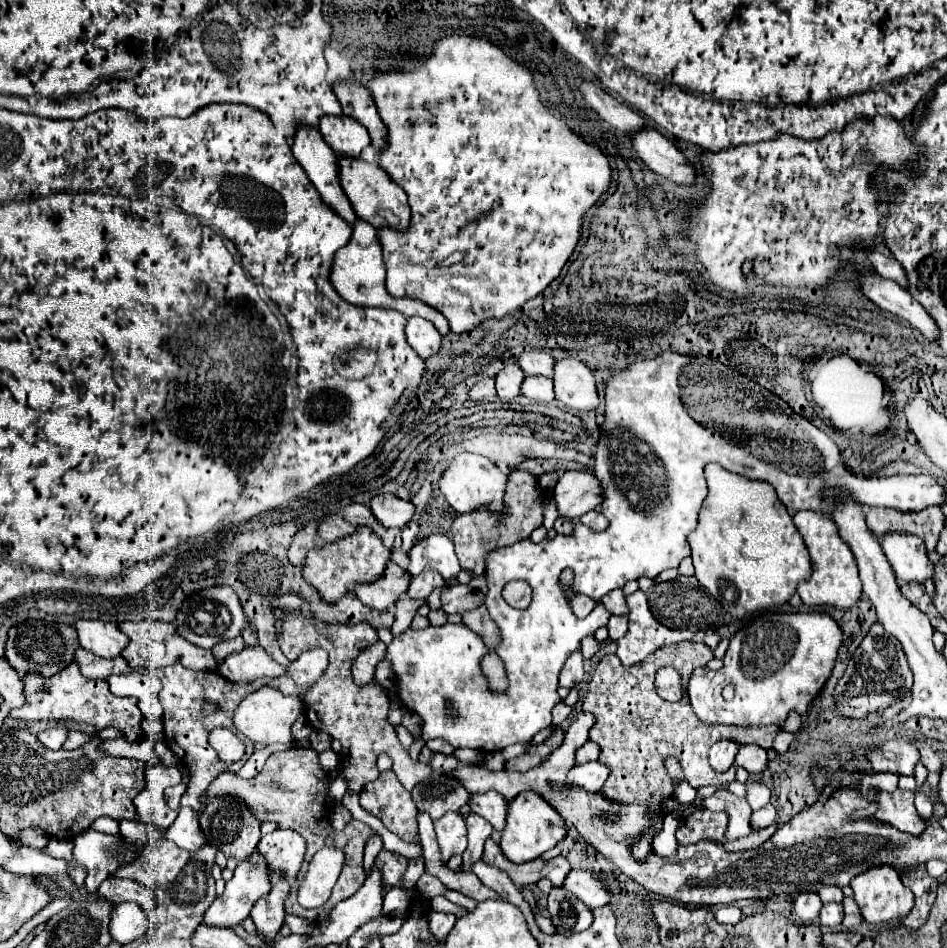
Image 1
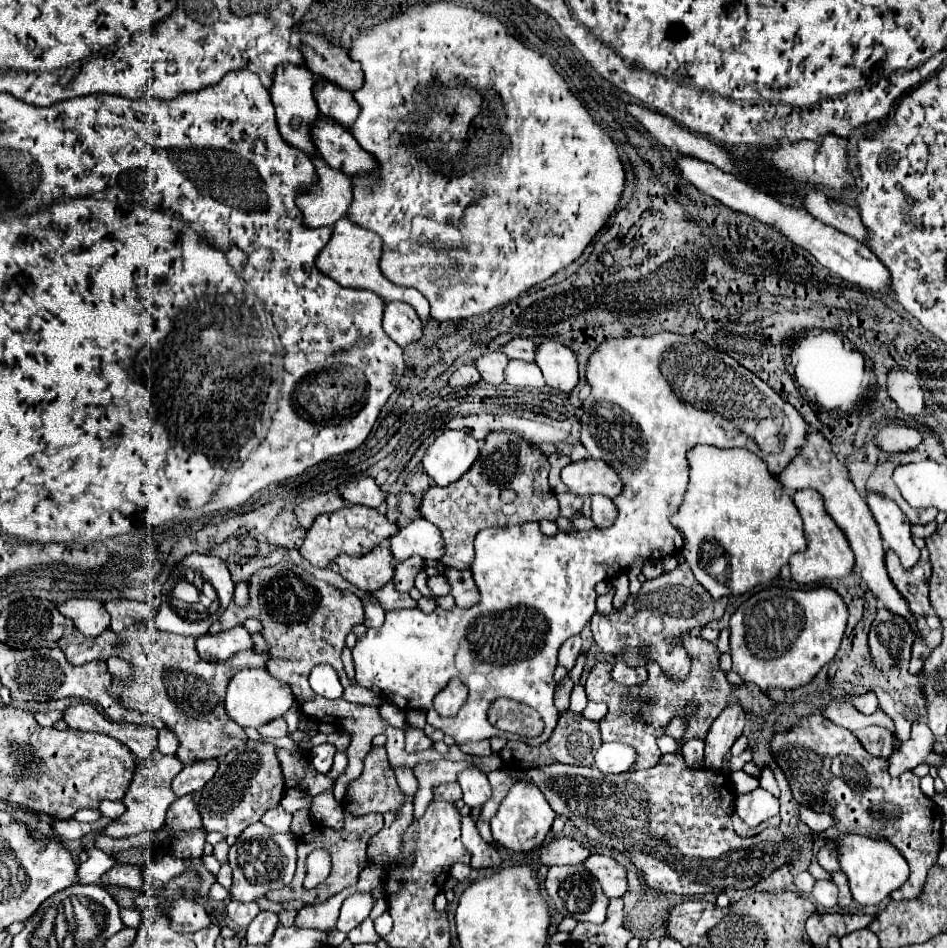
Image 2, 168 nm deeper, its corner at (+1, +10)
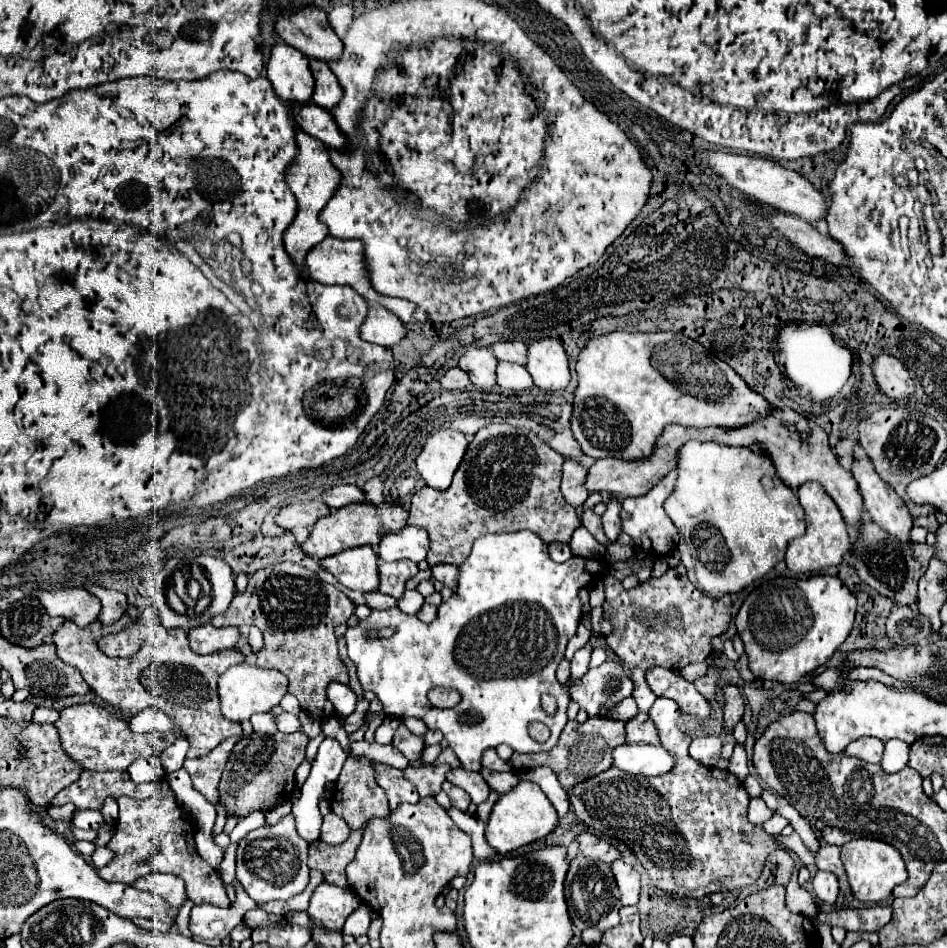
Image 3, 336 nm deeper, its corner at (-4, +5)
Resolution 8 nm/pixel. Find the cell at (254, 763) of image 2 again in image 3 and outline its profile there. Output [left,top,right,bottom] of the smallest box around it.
[220,732,304,820]

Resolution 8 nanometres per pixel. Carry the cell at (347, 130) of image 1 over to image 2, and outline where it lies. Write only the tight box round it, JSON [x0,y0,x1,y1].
[313,77,359,127]

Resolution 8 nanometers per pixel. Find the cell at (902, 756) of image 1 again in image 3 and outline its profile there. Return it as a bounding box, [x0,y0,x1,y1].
[844,738,884,764]

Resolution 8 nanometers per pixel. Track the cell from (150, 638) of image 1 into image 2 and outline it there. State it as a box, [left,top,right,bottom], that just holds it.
[103,599,157,633]

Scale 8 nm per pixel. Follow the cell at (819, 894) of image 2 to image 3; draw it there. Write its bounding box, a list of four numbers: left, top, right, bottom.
[812,870,840,906]

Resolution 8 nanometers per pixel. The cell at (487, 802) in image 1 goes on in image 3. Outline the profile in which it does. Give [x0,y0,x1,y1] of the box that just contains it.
[448,768,490,806]

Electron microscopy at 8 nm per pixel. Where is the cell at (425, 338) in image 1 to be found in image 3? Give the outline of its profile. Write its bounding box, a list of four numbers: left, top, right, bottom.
[362,304,406,348]

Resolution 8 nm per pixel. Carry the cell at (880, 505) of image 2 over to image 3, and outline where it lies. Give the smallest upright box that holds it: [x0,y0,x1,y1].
[852,458,914,546]

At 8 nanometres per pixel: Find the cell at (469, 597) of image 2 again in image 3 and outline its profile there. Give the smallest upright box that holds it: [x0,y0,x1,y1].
[432,564,458,590]

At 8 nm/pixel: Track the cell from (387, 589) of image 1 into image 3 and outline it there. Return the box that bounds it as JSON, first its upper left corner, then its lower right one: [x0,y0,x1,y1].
[320,546,380,592]

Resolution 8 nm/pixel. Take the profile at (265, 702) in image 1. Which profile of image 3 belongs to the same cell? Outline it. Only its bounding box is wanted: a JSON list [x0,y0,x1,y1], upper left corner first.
[218,662,288,722]

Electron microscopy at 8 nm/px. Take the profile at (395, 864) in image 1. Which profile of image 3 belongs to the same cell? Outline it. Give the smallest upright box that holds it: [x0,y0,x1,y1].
[374,764,420,810]

